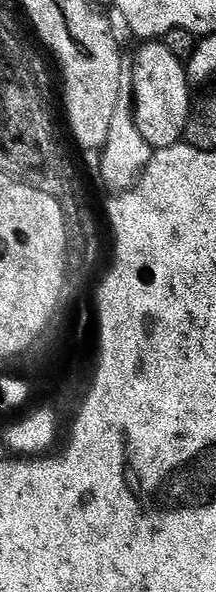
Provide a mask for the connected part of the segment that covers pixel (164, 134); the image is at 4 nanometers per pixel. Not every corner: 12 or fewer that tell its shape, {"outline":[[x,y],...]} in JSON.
{"outline":[[163,40],[135,58],[135,123],[152,148],[187,133],[192,83]]}

